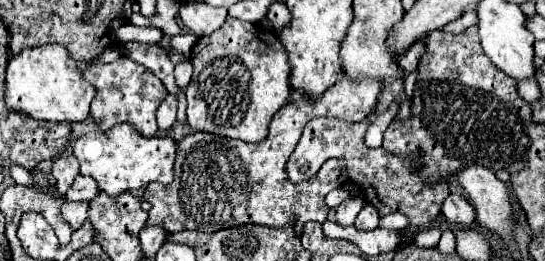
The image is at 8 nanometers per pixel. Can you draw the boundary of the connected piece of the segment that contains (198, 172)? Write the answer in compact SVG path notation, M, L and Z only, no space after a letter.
M339 78L317 102L307 98L293 100L285 104L271 120L269 134L257 144L247 144L243 140L213 136L207 132L193 132L179 142L175 160L175 178L171 184L163 186L151 182L145 188L143 198L151 202L149 218L145 226L159 226L165 232L219 232L223 228L239 224L263 224L271 228L293 226L301 236L307 222L325 222L329 206L325 204L327 192L347 184L345 164L339 158L331 158L321 166L321 170L299 184L289 182L285 174L285 162L291 150L297 146L307 122L319 116L339 118L345 122L359 122L369 114L371 106L377 102L381 90L379 80L349 82L349 78Z

